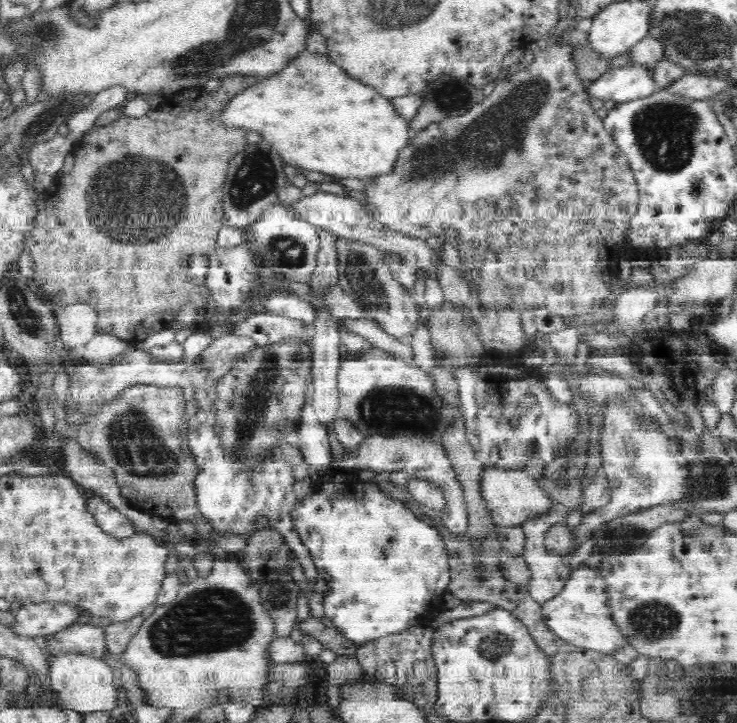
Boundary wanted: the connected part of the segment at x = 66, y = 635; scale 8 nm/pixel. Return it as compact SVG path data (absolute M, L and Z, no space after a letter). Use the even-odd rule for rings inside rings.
M90 621L83 624L71 624L59 633L54 633L50 640L46 641L43 649L47 655L60 650L80 650L85 651L86 654L92 654L96 658L101 658L108 653L106 627L95 626Z

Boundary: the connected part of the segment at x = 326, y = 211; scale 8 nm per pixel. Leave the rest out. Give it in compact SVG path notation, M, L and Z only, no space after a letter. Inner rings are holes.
M318 191L312 196L304 196L296 202L283 206L292 213L297 219L309 222L314 226L335 236L343 236L352 240L361 240L368 244L384 249L385 251L396 252L399 256L407 261L412 267L424 271L430 264L436 265L438 261L435 251L432 250L423 239L417 239L408 236L399 230L394 230L374 218L373 214L367 212L365 205L355 200L349 195L338 196L330 192Z

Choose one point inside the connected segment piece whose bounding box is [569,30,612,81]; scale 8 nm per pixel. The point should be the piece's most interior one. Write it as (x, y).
(590, 63)

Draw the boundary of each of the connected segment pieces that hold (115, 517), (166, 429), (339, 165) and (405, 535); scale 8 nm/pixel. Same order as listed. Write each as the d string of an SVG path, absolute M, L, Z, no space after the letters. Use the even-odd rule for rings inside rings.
M100 497L88 498L89 511L100 529L114 539L132 538L137 533L135 525Z
M135 383L119 391L85 424L73 428L66 424L64 415L59 414L52 432L43 432L36 443L22 449L20 460L28 456L35 464L43 463L52 459L64 441L72 437L113 471L118 490L130 506L161 515L168 521L193 522L197 528L196 537L202 536L205 540L214 527L197 503L198 456L194 455L189 443L190 434L197 425L195 418L186 420L189 394L189 390L182 387Z
M309 53L302 54L300 58L292 62L282 72L267 77L266 81L251 86L237 97L234 97L230 101L229 108L225 110L223 121L229 123L230 126L244 126L247 130L256 131L262 138L274 145L274 148L280 153L285 163L293 165L296 168L303 167L308 171L314 170L337 178L358 178L368 181L374 177L381 177L382 175L393 173L396 170L401 150L412 142L415 134L415 131L411 128L411 119L406 118L404 114L401 114L397 110L397 106L393 103L392 98L386 98L377 87L362 82L360 78L350 76L345 70L342 70L341 66L338 66L327 56Z
M338 480L333 485L331 482L327 482L322 490L318 490L318 494L300 501L293 517L294 527L297 528L304 546L312 555L319 576L327 580L331 588L330 592L323 598L324 614L332 620L334 627L343 632L344 636L347 636L350 640L357 642L357 644L364 644L364 642L380 638L385 634L400 632L404 628L420 624L420 617L430 610L430 604L434 600L438 600L438 596L445 594L450 582L450 573L448 572L447 552L443 537L432 526L430 519L425 517L421 511L415 511L400 501L392 499L390 494L386 494L378 488L378 484L374 482L363 483L361 486L356 486L352 491L345 491L340 488Z

